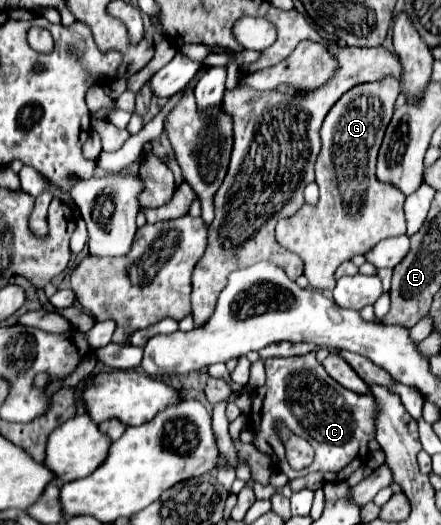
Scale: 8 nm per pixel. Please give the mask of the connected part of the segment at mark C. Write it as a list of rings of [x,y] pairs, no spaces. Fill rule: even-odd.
[[[314,351],[308,355],[296,357],[270,357],[264,359],[266,367],[266,385],[256,389],[252,395],[252,413],[250,425],[254,431],[254,447],[266,453],[274,469],[282,471],[290,481],[304,477],[312,471],[324,475],[326,481],[346,481],[358,467],[366,463],[368,441],[374,437],[374,399],[372,395],[352,393],[332,377],[326,375],[324,367],[316,361]],[[278,425],[288,427],[294,435],[312,443],[316,451],[316,461],[302,469],[294,471],[286,461],[286,447],[280,439]]]

